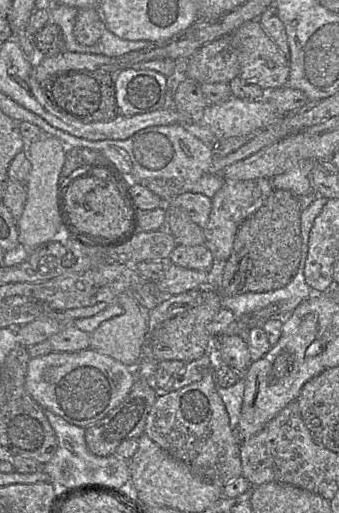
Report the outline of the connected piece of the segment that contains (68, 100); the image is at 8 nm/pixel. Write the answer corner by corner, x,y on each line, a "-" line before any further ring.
68,70
51,75
41,85
50,104
63,114
82,122
107,122
120,115
115,100
114,75
106,71

